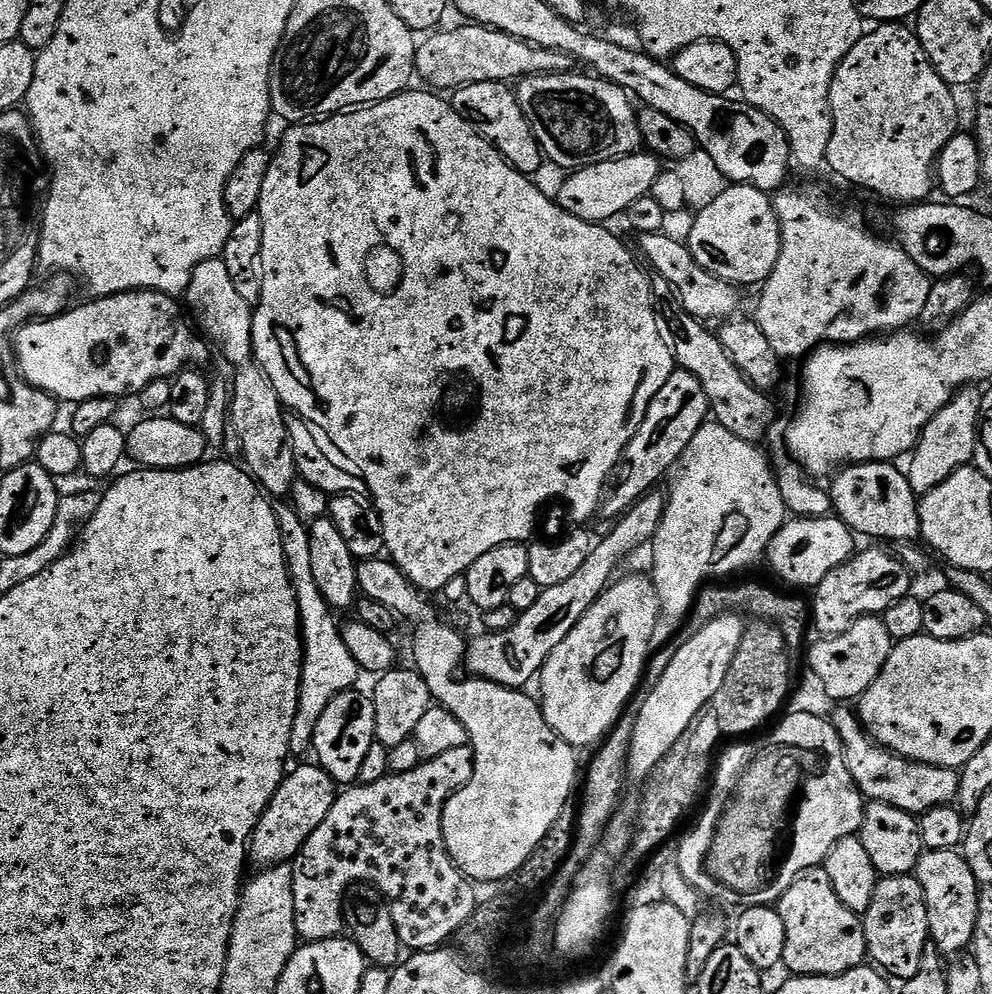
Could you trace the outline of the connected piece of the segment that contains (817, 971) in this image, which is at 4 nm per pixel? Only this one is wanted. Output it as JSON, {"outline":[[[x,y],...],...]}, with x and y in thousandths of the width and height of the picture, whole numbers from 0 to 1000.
{"outline":[[[831,872],[818,873],[817,876],[809,877],[796,891],[796,895],[788,899],[784,906],[784,916],[788,924],[788,932],[792,932],[792,952],[788,970],[791,975],[795,974],[795,979],[804,982],[844,982],[872,969],[875,953],[870,925],[853,911],[849,911],[845,899],[841,899],[837,879],[833,879]]]}

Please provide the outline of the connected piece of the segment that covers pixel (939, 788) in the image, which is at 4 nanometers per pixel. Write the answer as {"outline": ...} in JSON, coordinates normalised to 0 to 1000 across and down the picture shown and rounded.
{"outline":[[[843,710],[837,723],[843,737],[851,748],[853,775],[867,792],[867,797],[876,806],[896,809],[910,817],[930,819],[951,809],[960,809],[966,799],[967,776],[963,773],[947,773],[936,769],[926,769],[904,761],[895,753],[890,753],[871,735],[867,721],[858,711]]]}

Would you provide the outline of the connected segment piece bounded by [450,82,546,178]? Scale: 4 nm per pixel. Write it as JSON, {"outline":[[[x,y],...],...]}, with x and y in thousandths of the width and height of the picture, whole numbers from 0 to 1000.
{"outline":[[[478,82],[469,89],[461,89],[455,94],[454,104],[458,112],[475,127],[484,138],[494,143],[508,157],[508,162],[521,169],[527,177],[536,179],[547,165],[550,165],[548,152],[544,150],[542,139],[538,139],[538,131],[534,123],[530,123],[530,115],[526,115],[526,107],[522,107],[522,99],[519,92],[511,84],[502,82]]]}

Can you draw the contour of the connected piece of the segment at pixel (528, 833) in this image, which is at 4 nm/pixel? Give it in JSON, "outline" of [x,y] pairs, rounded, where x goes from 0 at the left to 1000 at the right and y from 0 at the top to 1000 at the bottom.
{"outline":[[[394,561],[362,564],[359,569],[359,590],[366,599],[377,602],[377,606],[385,606],[385,610],[394,612],[400,621],[407,623],[408,620],[419,627],[414,667],[429,690],[433,690],[439,707],[454,714],[454,718],[458,718],[458,722],[462,722],[462,726],[466,726],[472,735],[472,747],[476,754],[476,782],[470,791],[463,793],[452,804],[446,819],[446,839],[454,863],[477,887],[505,887],[511,884],[535,863],[541,852],[547,850],[560,825],[574,812],[573,804],[576,801],[578,804],[583,789],[582,754],[553,730],[548,713],[537,701],[535,704],[531,700],[531,695],[483,682],[463,684],[459,680],[468,667],[469,641],[464,641],[450,625],[440,621],[440,612],[431,605],[434,603],[411,585],[409,577],[405,577]]]}

